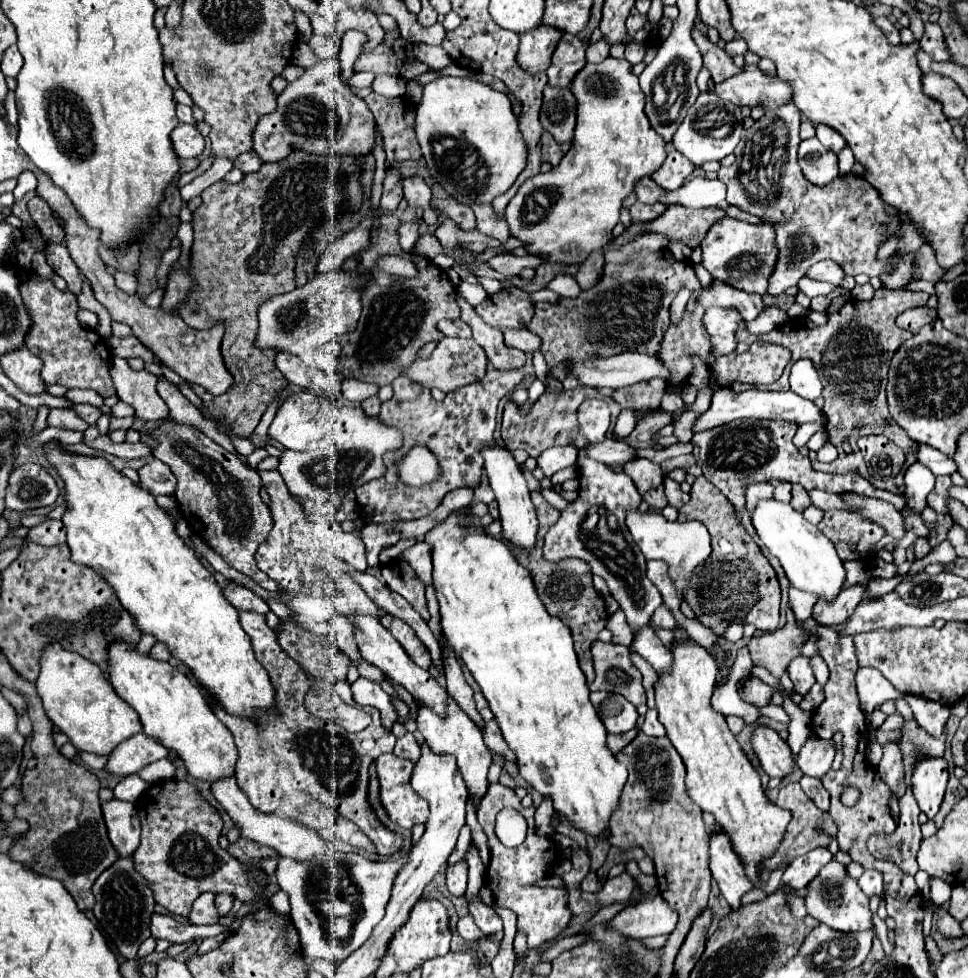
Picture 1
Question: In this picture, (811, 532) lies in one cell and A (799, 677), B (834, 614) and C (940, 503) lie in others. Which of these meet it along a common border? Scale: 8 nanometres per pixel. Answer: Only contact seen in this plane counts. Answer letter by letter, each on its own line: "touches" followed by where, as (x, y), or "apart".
A: apart
B: touches (832, 600)
C: apart

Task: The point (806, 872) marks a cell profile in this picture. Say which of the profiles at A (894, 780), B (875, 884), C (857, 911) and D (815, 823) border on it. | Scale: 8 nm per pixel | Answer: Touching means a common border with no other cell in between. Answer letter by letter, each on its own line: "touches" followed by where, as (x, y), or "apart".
A: apart
B: apart
C: touches (819, 872)
D: touches (807, 853)

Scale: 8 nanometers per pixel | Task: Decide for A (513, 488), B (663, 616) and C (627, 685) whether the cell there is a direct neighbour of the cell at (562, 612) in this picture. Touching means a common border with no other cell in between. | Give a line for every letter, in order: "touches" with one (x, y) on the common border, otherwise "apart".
A: touches (537, 531)
B: apart
C: touches (592, 661)

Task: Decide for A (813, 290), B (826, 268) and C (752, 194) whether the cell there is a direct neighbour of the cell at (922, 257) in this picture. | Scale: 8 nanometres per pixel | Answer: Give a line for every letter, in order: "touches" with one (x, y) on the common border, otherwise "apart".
A: apart
B: apart
C: touches (919, 248)

